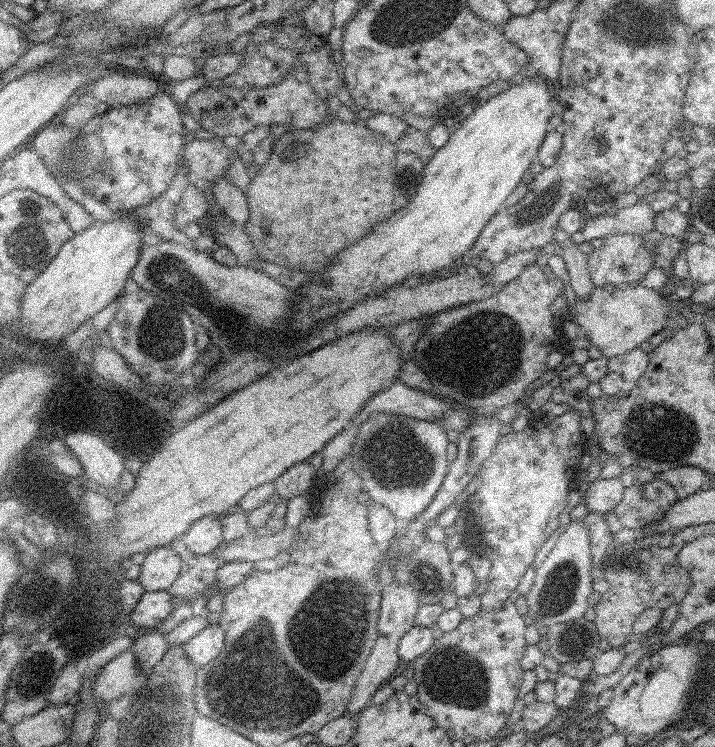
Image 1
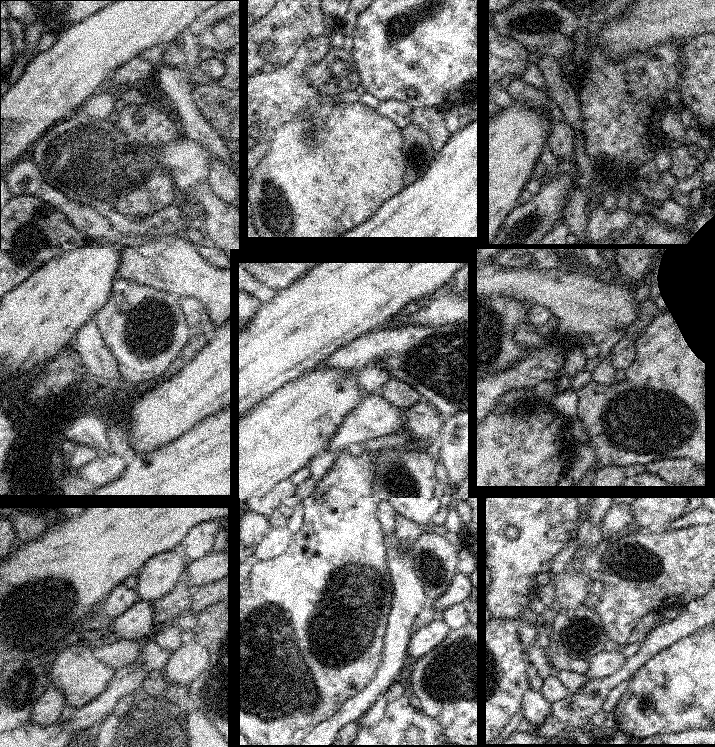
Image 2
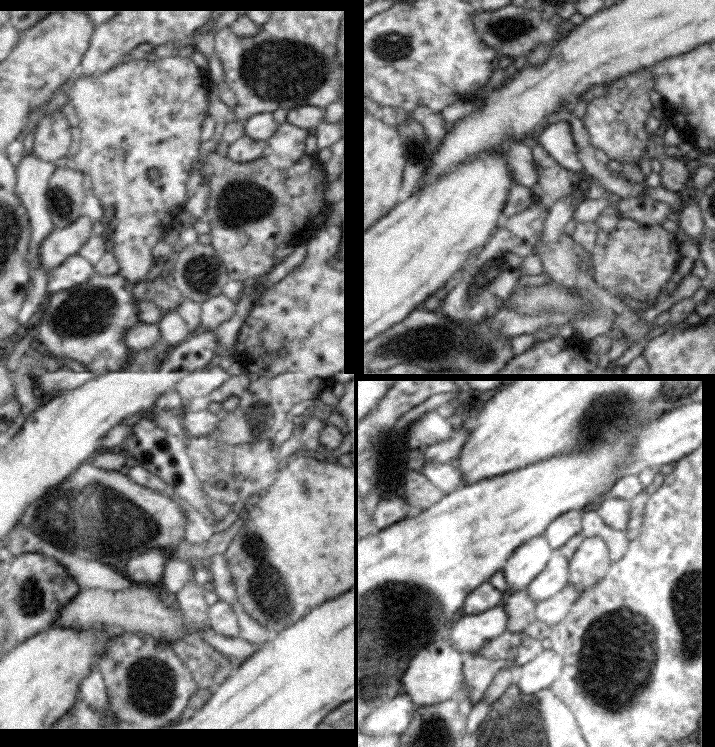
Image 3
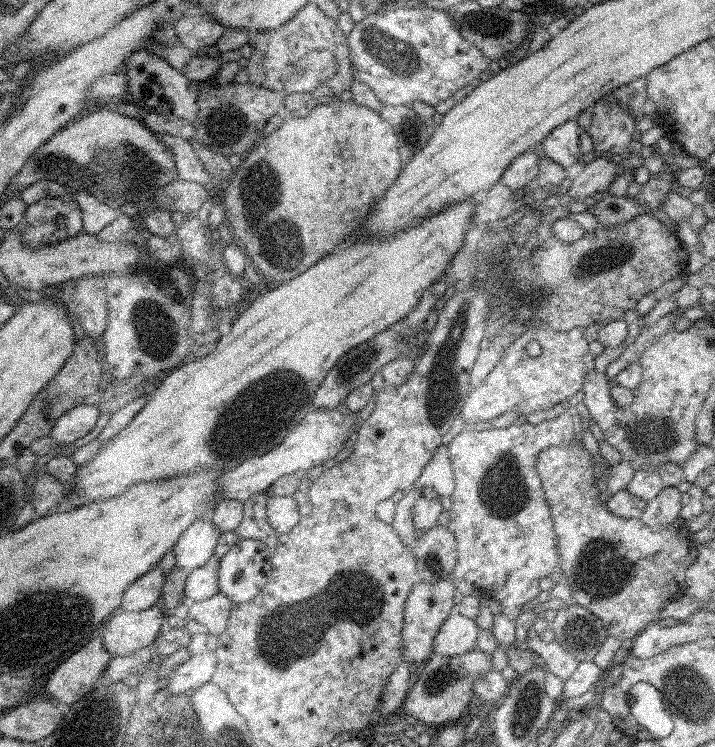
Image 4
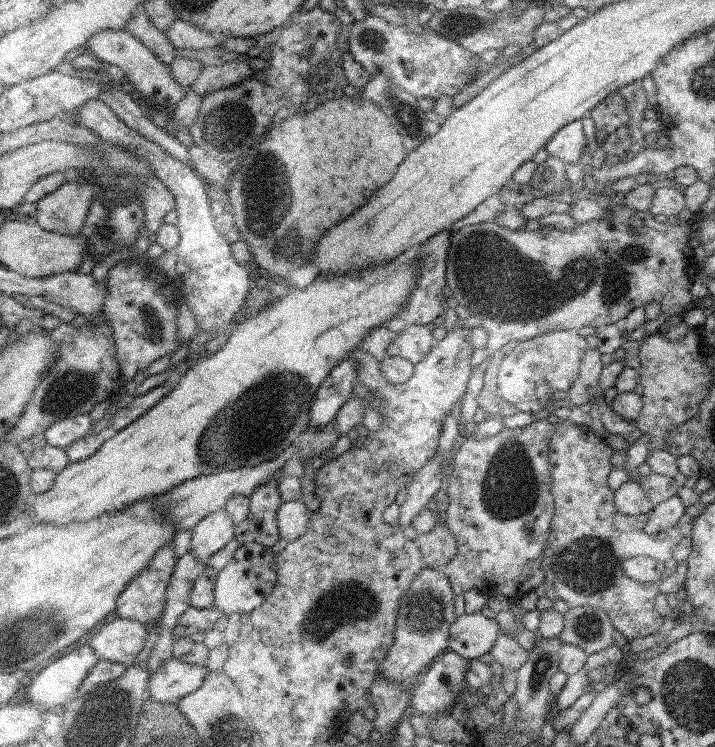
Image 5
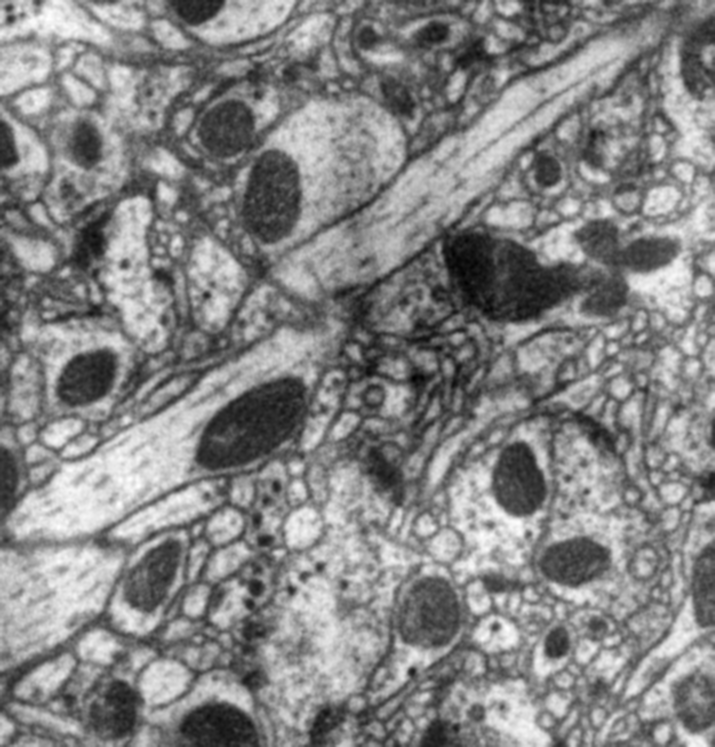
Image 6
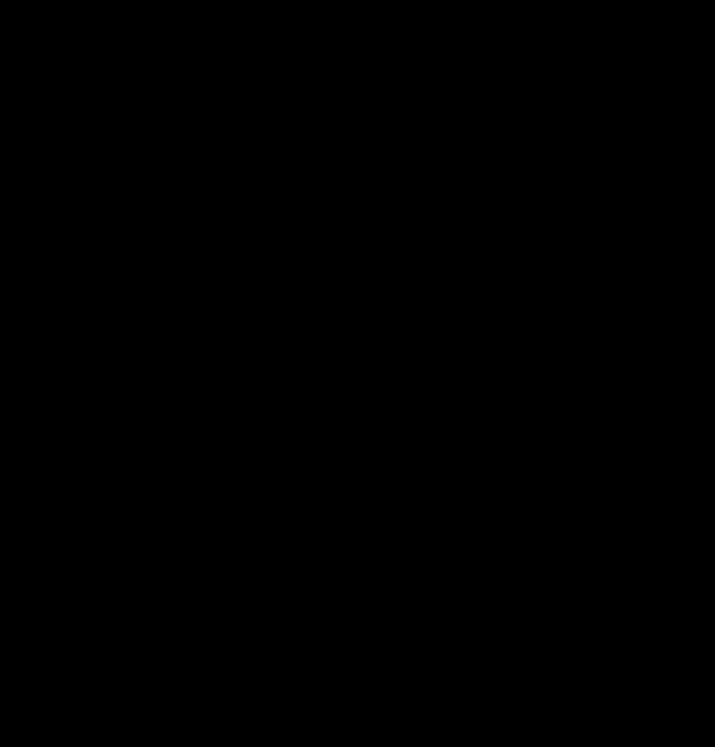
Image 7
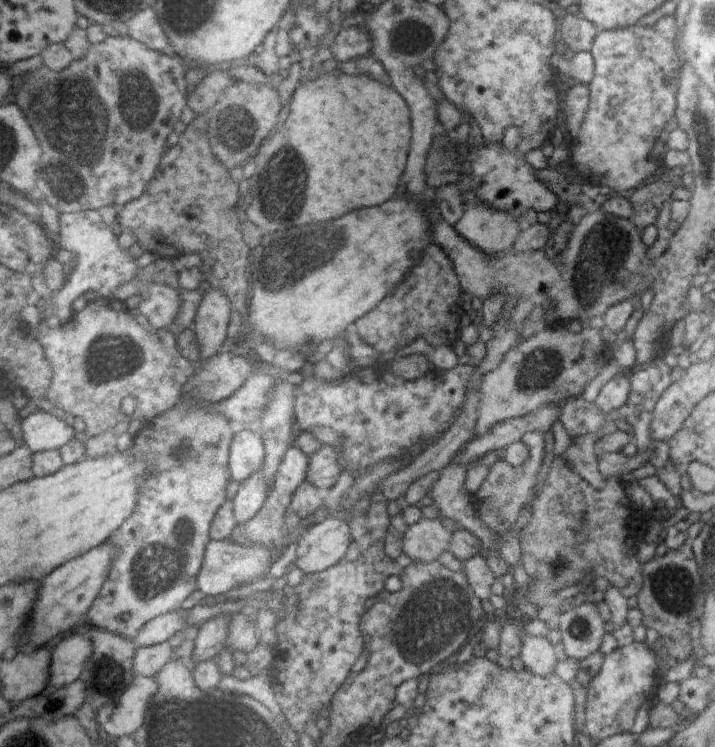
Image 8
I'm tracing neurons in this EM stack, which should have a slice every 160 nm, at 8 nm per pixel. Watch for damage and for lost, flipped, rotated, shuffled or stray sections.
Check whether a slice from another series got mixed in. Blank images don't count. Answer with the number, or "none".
none

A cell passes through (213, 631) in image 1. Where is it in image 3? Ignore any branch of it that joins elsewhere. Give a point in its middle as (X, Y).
(540, 674)

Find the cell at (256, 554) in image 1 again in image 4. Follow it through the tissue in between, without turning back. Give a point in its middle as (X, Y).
(203, 584)

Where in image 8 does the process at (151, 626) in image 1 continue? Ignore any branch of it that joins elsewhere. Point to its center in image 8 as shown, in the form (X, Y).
(70, 656)

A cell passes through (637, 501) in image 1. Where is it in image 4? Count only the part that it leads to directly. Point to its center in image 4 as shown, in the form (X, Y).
(659, 514)

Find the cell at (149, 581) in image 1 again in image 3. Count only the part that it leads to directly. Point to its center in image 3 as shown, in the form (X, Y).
(531, 560)

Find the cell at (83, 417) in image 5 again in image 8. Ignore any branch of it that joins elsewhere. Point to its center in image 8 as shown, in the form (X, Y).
(42, 432)

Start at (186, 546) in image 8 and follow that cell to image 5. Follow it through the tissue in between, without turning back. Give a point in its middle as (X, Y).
(143, 601)

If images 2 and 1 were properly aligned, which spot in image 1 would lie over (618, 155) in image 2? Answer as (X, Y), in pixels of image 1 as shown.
(606, 160)

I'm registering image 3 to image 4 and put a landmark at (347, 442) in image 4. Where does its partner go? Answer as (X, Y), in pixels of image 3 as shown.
(691, 449)

